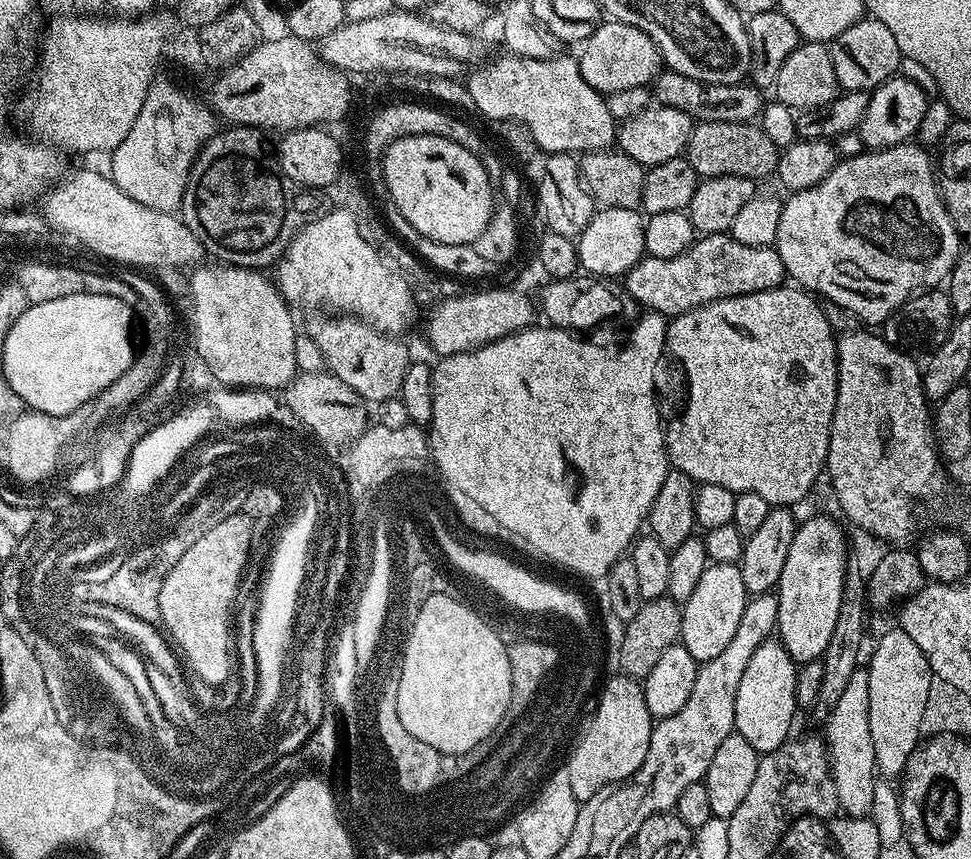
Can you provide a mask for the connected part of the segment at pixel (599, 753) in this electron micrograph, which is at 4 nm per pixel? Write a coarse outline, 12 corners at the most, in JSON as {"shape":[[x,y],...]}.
{"shape":[[610,677],[566,761],[583,802],[631,780],[654,718],[641,681]]}

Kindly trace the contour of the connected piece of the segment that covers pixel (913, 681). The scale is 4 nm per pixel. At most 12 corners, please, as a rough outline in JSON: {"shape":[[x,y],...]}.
{"shape":[[886,633],[866,665],[881,777],[906,766],[928,688],[910,634]]}

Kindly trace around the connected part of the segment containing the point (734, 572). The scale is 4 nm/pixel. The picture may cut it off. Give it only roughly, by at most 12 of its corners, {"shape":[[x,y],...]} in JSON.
{"shape":[[713,564],[682,604],[679,643],[718,658],[750,593],[739,564]]}

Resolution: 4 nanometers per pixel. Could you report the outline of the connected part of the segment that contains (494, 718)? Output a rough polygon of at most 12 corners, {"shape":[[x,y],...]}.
{"shape":[[446,594],[410,630],[398,715],[446,755],[510,706],[509,645]]}

